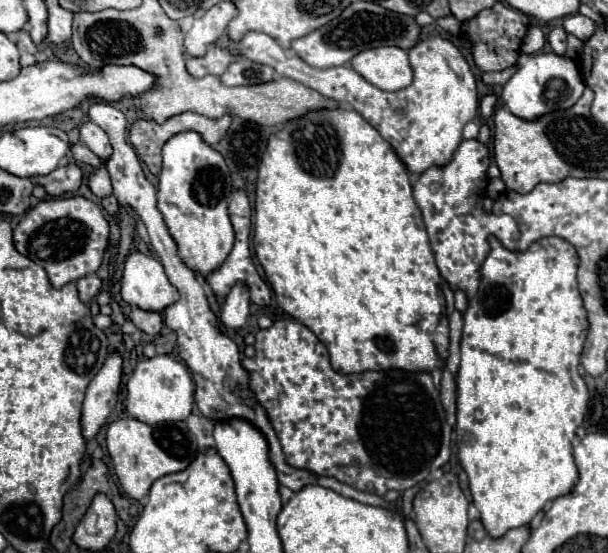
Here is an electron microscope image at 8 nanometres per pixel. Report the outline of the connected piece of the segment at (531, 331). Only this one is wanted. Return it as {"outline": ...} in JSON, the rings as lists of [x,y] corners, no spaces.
{"outline":[[[488,237],[488,243],[490,253],[480,265],[478,293],[464,311],[462,361],[456,375],[456,441],[480,519],[490,535],[502,537],[508,529],[528,525],[548,501],[566,495],[578,479],[572,439],[584,421],[590,399],[578,373],[590,323],[576,283],[580,257],[574,245],[562,237],[542,237],[526,251],[510,251],[496,237]]]}

